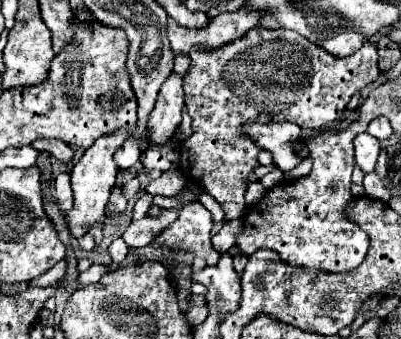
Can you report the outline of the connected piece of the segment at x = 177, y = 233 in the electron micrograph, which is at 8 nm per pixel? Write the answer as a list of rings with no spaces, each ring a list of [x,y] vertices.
[[[195,201],[181,209],[179,219],[159,237],[155,237],[153,245],[165,245],[175,253],[189,251],[195,257],[205,259],[209,265],[215,265],[221,255],[211,245],[211,227],[211,213],[199,201]]]

